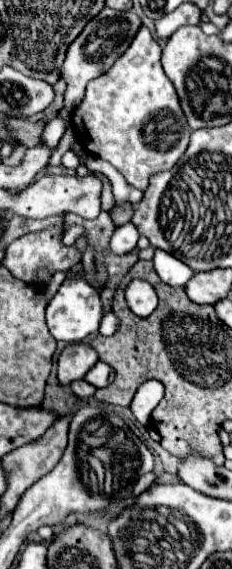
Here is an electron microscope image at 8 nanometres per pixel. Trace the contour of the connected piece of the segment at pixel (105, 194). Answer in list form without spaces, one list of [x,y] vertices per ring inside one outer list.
[[[94,173],[103,183],[102,193],[101,193],[101,209],[109,212],[114,206],[114,197],[112,193],[112,186],[106,176],[101,173]]]

